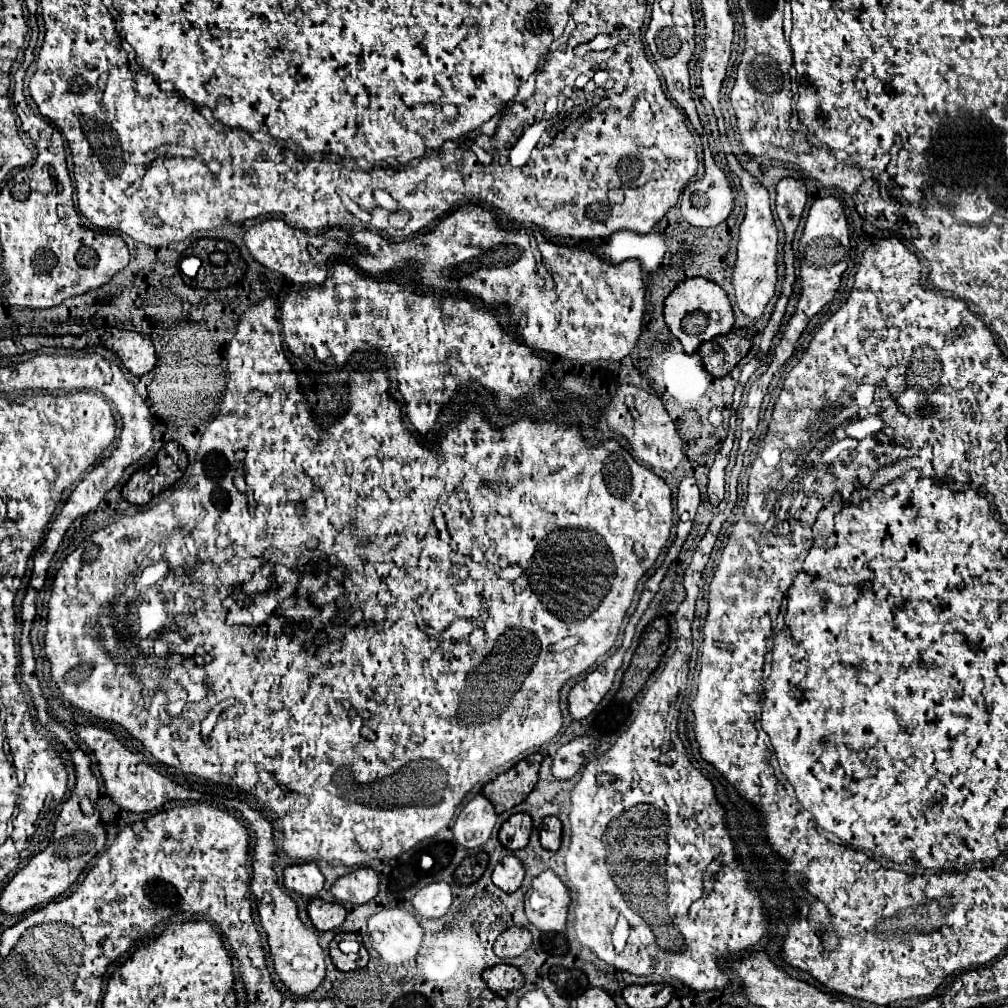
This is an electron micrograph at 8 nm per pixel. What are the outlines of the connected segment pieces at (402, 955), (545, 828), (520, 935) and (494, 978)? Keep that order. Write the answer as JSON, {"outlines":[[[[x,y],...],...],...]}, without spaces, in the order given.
{"outlines":[[[[384,910],[374,914],[368,920],[368,930],[380,930],[382,932],[382,940],[380,942],[372,942],[374,950],[378,952],[380,960],[386,964],[402,964],[408,962],[410,958],[414,958],[418,954],[418,946],[422,944],[422,926],[418,924],[416,916],[406,912],[406,910]]],[[[546,816],[540,828],[540,842],[546,850],[558,850],[560,846],[560,834],[562,834],[562,824],[556,816]]],[[[508,928],[494,942],[494,952],[498,958],[514,958],[532,946],[532,936],[524,928]]],[[[498,964],[498,966],[484,970],[482,980],[494,994],[500,994],[500,996],[508,996],[524,984],[520,970],[512,964]]]]}

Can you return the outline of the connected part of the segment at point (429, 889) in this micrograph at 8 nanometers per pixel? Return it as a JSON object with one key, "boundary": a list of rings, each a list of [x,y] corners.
{"boundary":[[[434,882],[424,886],[412,898],[412,908],[422,918],[440,918],[446,914],[452,902],[452,888],[446,882]]]}

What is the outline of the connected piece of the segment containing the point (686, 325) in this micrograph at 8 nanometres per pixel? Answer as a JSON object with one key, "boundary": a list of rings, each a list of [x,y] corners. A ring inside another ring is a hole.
{"boundary":[[[700,276],[698,278],[686,278],[666,296],[664,320],[666,320],[668,330],[680,340],[680,344],[684,346],[684,352],[688,352],[688,354],[696,352],[702,342],[728,332],[734,324],[732,306],[730,306],[726,292],[718,284],[714,284],[706,278],[700,278]],[[712,312],[718,312],[720,320],[712,320]]]}

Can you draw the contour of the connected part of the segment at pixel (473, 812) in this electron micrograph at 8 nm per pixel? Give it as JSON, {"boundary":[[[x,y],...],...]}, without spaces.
{"boundary":[[[476,794],[458,814],[454,824],[454,838],[466,850],[480,848],[490,838],[494,824],[496,824],[494,806],[482,794]]]}

